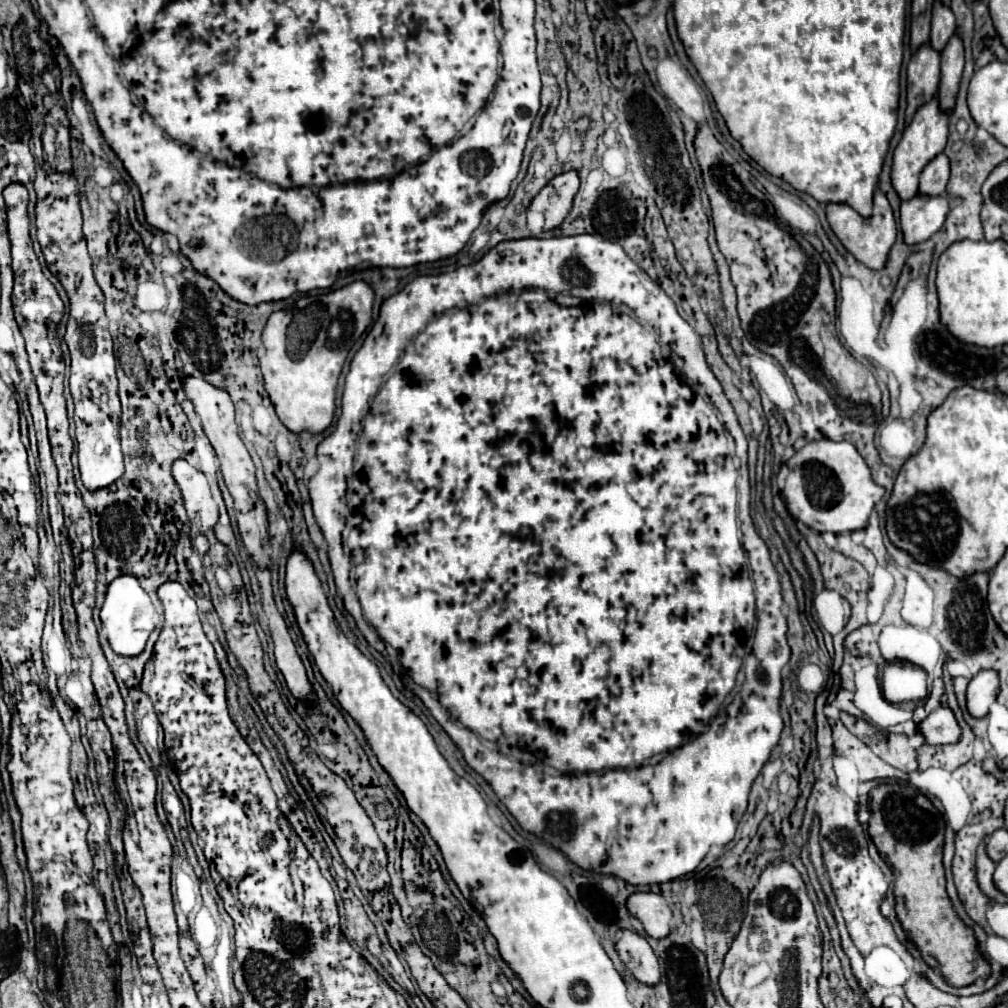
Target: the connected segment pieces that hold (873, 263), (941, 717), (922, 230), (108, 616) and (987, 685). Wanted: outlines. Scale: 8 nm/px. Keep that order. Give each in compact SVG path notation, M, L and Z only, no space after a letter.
M875 190L875 194L873 194L871 218L863 218L861 214L857 214L853 208L849 208L845 204L829 202L827 204L827 220L829 220L829 226L835 232L835 236L847 248L847 252L851 252L861 264L865 264L867 268L875 268L875 270L881 270L885 266L887 254L897 238L897 226L893 220L893 210L881 190Z
M937 708L919 724L919 734L927 744L953 744L959 740L961 728L949 708Z
M915 196L901 204L901 232L907 244L919 244L931 238L945 222L949 200L945 196Z
M123 574L115 578L105 594L105 602L101 606L101 622L107 630L107 638L111 648L121 656L137 656L143 652L145 642L155 628L155 608L151 604L149 594L139 586L139 580L131 574Z
M981 670L967 686L967 710L975 718L983 718L999 692L999 678L993 670Z

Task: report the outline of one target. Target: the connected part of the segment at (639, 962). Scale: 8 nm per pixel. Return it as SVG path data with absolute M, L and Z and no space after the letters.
M621 930L617 934L615 952L639 982L647 986L655 986L659 982L659 962L643 936L631 930Z

